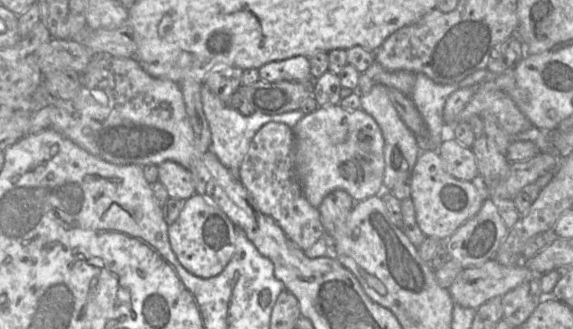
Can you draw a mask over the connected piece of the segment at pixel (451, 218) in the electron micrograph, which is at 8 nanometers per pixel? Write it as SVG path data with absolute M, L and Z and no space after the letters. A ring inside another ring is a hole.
M422 150L409 178L410 199L414 204L416 222L426 237L447 240L455 230L481 209L482 194L471 181L451 176L445 169L438 151Z

